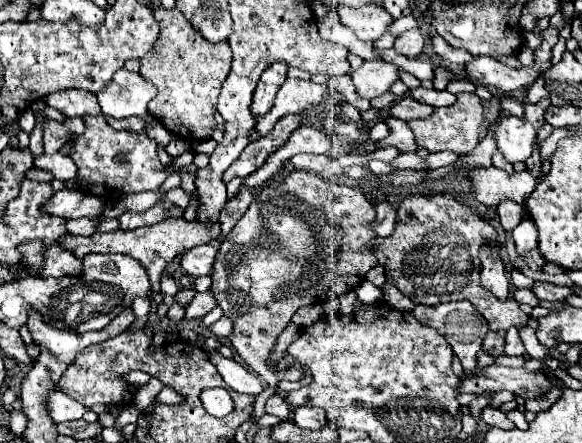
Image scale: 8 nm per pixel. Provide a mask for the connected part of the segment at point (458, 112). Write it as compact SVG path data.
M456 93L456 103L450 107L436 107L432 115L408 121L416 137L416 145L426 151L470 153L480 141L480 125L484 121L484 107L476 93Z

